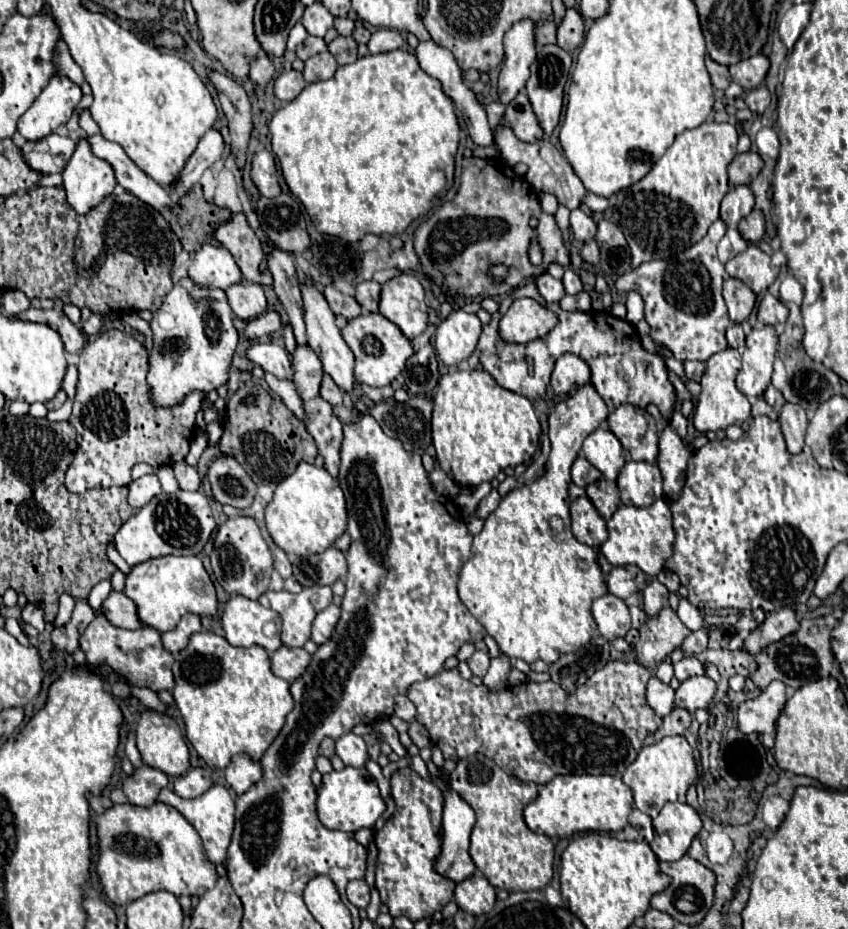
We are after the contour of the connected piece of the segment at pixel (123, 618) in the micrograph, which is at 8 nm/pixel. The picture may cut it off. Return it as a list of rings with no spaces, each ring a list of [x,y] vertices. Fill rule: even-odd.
[[[113,590],[105,600],[103,600],[103,606],[101,610],[95,610],[95,614],[103,614],[113,626],[119,626],[119,628],[137,628],[137,626],[143,626],[137,618],[137,608],[135,608],[135,602],[129,600],[123,592],[117,592]]]

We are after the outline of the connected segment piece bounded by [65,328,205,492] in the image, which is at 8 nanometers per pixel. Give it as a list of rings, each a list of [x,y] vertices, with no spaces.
[[[109,328],[97,334],[79,356],[77,394],[69,422],[77,430],[77,452],[67,468],[65,486],[71,492],[91,488],[127,486],[131,468],[139,462],[161,466],[175,464],[189,452],[195,430],[195,414],[201,408],[205,392],[193,392],[185,404],[173,408],[155,408],[147,394],[147,350],[131,334]]]

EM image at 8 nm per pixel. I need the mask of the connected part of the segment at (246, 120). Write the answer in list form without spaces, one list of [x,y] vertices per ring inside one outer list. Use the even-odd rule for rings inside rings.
[[[217,70],[209,72],[209,80],[217,90],[217,98],[221,102],[221,108],[225,112],[225,118],[229,122],[229,132],[231,132],[231,150],[237,156],[239,168],[245,164],[245,150],[247,142],[253,130],[251,122],[251,102],[247,98],[247,92],[243,90],[241,84],[237,84],[233,78],[223,76]]]

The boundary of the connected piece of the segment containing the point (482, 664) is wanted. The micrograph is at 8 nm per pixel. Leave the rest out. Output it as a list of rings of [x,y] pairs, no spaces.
[[[475,650],[475,654],[467,660],[467,664],[469,664],[469,668],[471,668],[471,672],[475,676],[483,678],[487,674],[487,670],[489,670],[489,654],[481,652],[481,650]]]

